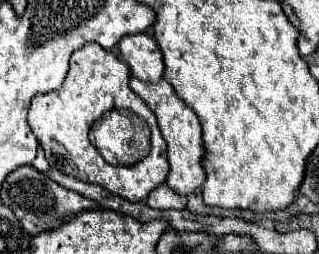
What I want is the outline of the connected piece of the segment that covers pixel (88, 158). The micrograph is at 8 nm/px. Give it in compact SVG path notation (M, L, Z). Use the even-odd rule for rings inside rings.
M92 42L84 44L70 58L70 70L62 88L50 94L36 96L32 100L32 106L28 112L28 126L30 130L34 130L34 136L44 148L46 160L50 162L52 170L60 170L82 182L98 184L106 188L110 194L116 194L124 200L144 202L156 186L166 182L166 176L168 176L166 142L158 130L154 114L144 106L142 98L138 98L130 90L128 80L130 80L130 68L124 62L120 62L114 54L110 54L98 44L92 44ZM112 110L130 110L138 114L148 124L148 128L152 128L150 154L132 166L108 164L98 154L96 146L88 140L88 128L92 128L96 120L100 120L106 112L112 112Z

